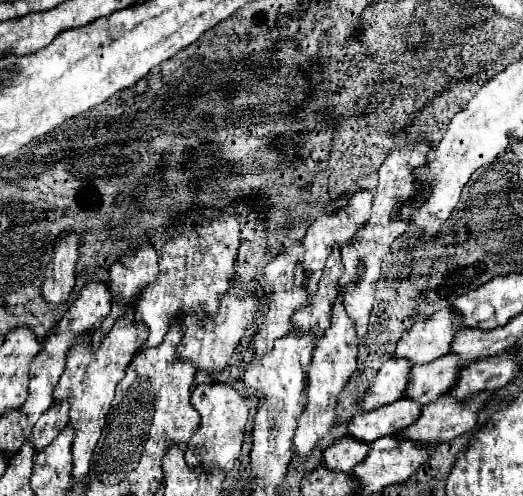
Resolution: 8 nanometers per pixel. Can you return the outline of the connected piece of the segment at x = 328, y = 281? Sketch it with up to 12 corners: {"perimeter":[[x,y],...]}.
{"perimeter":[[340,246],[326,262],[318,290],[292,314],[292,324],[312,336],[330,326],[344,273]]}

